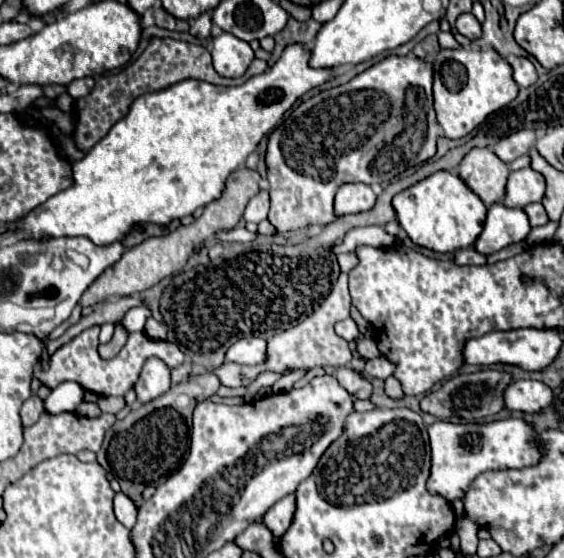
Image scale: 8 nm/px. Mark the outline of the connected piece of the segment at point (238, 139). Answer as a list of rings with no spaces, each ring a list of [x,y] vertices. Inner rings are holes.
[[[290,43],[280,59],[270,67],[266,69],[264,73],[260,75],[254,75],[252,79],[248,79],[244,85],[238,85],[238,87],[218,87],[218,85],[212,85],[212,83],[206,83],[206,81],[180,81],[172,87],[168,87],[166,91],[156,91],[156,93],[146,93],[142,97],[138,97],[132,107],[130,107],[130,113],[118,121],[110,133],[98,141],[88,153],[84,159],[80,161],[74,161],[72,163],[72,173],[74,173],[74,187],[68,187],[66,191],[50,197],[46,203],[42,203],[40,207],[36,207],[32,213],[28,213],[22,221],[20,221],[20,227],[18,231],[20,233],[30,233],[34,239],[38,237],[78,237],[78,235],[84,235],[88,239],[92,239],[96,245],[110,245],[114,241],[122,241],[122,237],[130,231],[130,227],[134,223],[158,223],[158,225],[168,225],[172,219],[180,219],[184,215],[192,215],[198,207],[206,207],[208,203],[220,199],[222,191],[224,191],[224,185],[226,185],[226,179],[230,177],[232,171],[236,171],[238,167],[242,167],[246,163],[246,157],[260,145],[262,137],[270,135],[272,129],[276,127],[276,123],[282,119],[282,115],[304,95],[308,93],[310,89],[314,87],[320,87],[324,85],[326,81],[334,79],[334,71],[332,69],[312,69],[308,65],[308,57],[310,57],[310,49],[304,45],[304,43]]]

